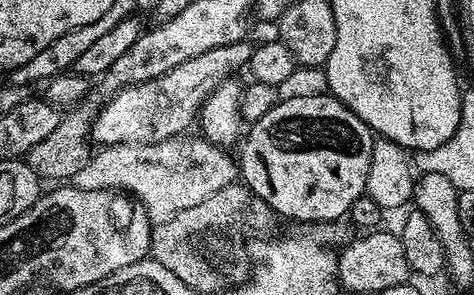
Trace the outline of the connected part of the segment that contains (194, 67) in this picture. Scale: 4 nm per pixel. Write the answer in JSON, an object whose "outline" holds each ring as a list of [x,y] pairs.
{"outline":[[[245,40],[234,44],[222,44],[218,48],[210,48],[210,52],[202,52],[178,68],[170,68],[162,76],[154,80],[139,82],[133,86],[124,86],[111,95],[109,102],[101,105],[96,119],[92,121],[93,143],[100,146],[114,144],[158,144],[167,138],[179,138],[197,119],[205,100],[218,89],[222,83],[229,81],[238,70],[247,67],[252,55],[253,43]]]}

